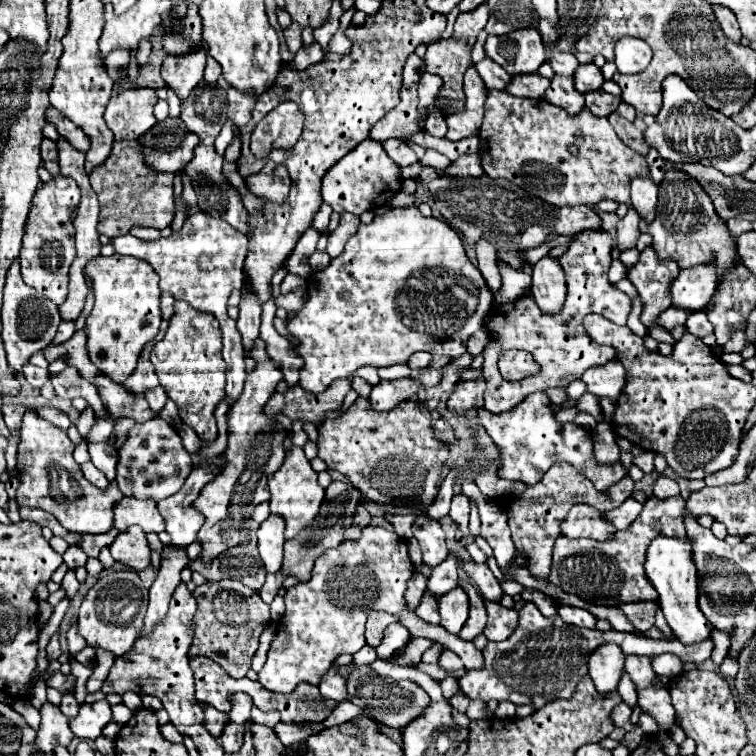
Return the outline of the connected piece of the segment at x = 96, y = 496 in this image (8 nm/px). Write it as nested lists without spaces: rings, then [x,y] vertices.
[[[33,409],[25,411],[21,425],[21,441],[17,449],[17,503],[27,507],[39,507],[51,513],[67,531],[73,533],[107,533],[113,527],[113,501],[121,499],[117,485],[109,485],[107,491],[93,487],[81,473],[81,467],[73,459],[75,445],[67,433],[53,423],[41,419]]]

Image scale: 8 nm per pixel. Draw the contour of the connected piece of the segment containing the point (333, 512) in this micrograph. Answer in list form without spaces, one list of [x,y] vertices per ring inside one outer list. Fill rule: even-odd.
[[[333,481],[329,485],[327,493],[329,495],[325,495],[321,513],[317,515],[315,523],[309,529],[303,529],[301,533],[297,533],[293,539],[285,541],[285,559],[283,559],[283,567],[281,567],[281,573],[285,577],[297,577],[301,583],[307,583],[311,579],[311,569],[315,565],[315,559],[319,555],[323,555],[329,547],[339,547],[339,543],[343,541],[343,533],[351,525],[351,517],[359,503],[361,493],[353,485],[345,485],[339,481]]]

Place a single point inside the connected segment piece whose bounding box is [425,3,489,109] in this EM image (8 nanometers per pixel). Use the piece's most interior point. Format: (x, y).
(449, 59)

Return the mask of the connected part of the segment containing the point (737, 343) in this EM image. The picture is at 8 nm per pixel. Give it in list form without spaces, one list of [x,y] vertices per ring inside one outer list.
[[[743,323],[741,327],[735,327],[735,329],[731,331],[731,337],[729,337],[729,341],[725,343],[723,351],[725,351],[725,353],[741,353],[745,345],[747,345],[747,335],[745,335],[745,323]]]

